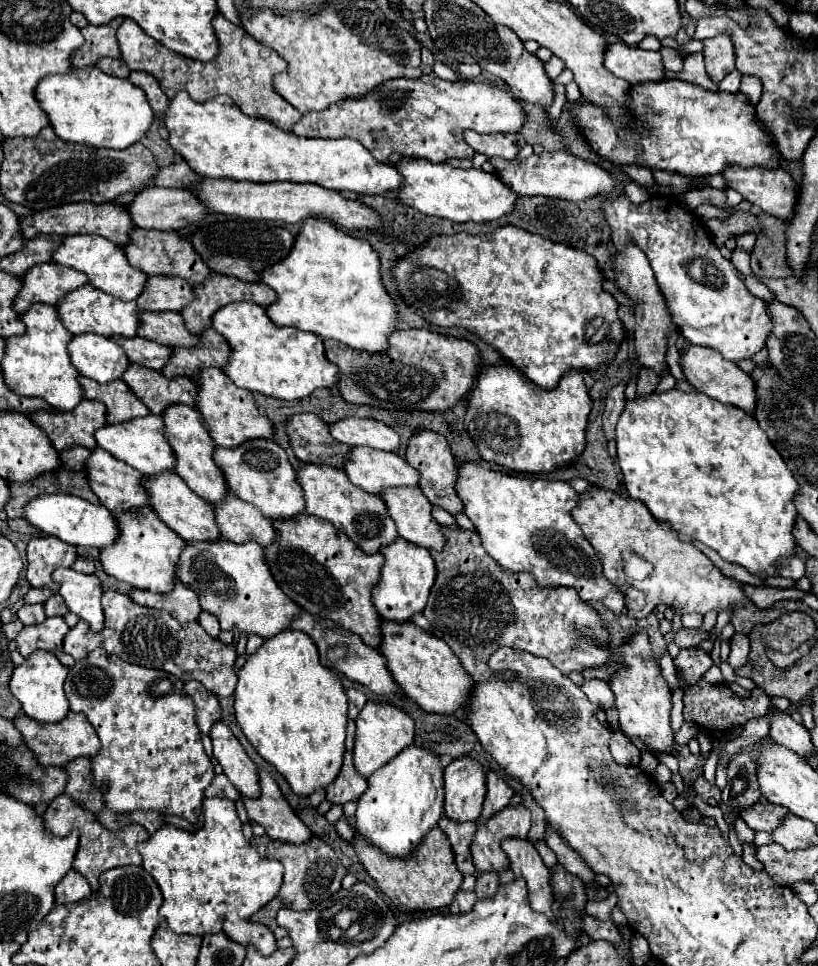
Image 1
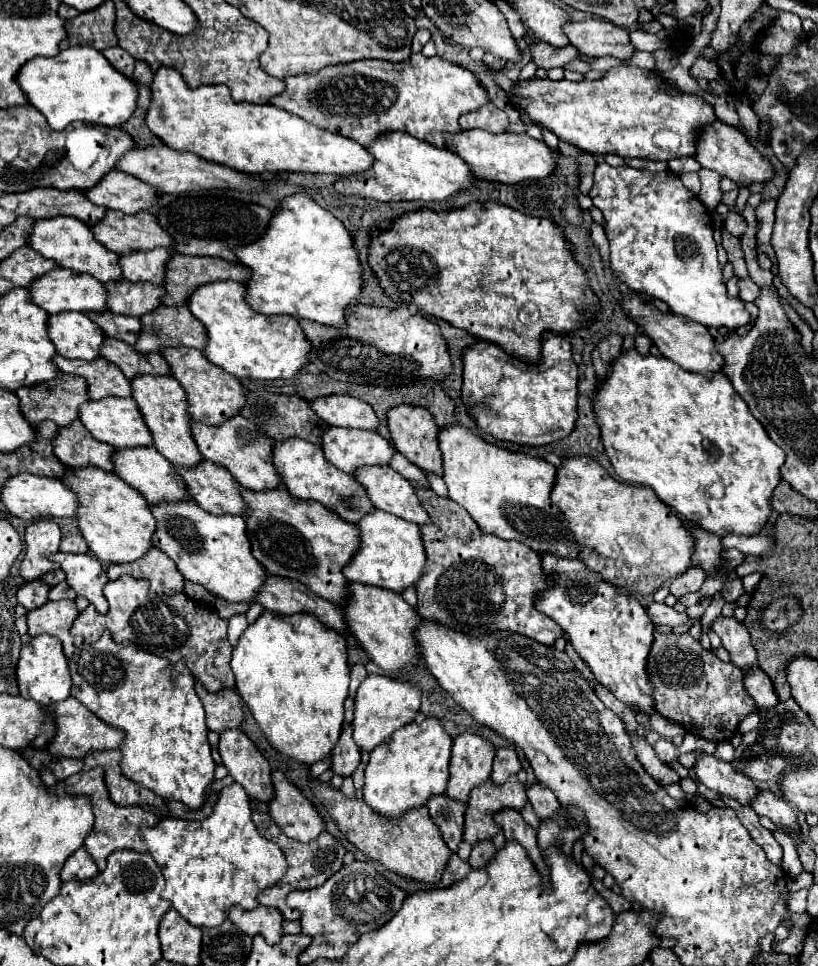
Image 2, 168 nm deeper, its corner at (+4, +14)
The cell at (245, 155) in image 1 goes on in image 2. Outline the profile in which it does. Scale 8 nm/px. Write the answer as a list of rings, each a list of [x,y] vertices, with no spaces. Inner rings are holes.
[[[161,67],[151,81],[151,105],[145,123],[153,135],[177,151],[191,151],[205,161],[213,161],[247,175],[299,171],[299,173],[363,173],[373,163],[365,147],[341,135],[333,135],[309,125],[273,105],[237,103],[225,85],[201,85],[189,89],[179,71]]]

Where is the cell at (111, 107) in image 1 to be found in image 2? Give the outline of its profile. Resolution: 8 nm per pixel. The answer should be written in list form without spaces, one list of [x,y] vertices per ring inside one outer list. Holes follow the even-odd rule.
[[[89,45],[69,47],[55,57],[29,59],[17,71],[17,83],[27,97],[27,103],[41,111],[55,131],[63,131],[73,121],[119,127],[137,107],[137,85],[127,77],[121,77],[103,53]]]

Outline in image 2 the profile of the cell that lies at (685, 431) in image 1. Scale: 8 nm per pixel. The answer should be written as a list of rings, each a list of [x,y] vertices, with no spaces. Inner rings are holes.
[[[629,349],[613,361],[611,373],[599,383],[593,413],[605,453],[625,483],[651,487],[665,505],[717,537],[729,533],[757,535],[767,523],[771,493],[781,481],[779,469],[785,453],[769,439],[763,425],[749,413],[749,407],[737,397],[723,373],[713,373],[709,379],[701,373],[685,371],[665,357],[639,355],[635,349]]]

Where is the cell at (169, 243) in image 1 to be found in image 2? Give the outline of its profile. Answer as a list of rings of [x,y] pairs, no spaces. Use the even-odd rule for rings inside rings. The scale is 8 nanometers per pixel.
[[[107,211],[101,221],[91,225],[91,231],[101,245],[117,255],[137,249],[147,251],[155,247],[173,249],[171,237],[157,225],[157,219],[147,211],[139,211],[133,215]]]

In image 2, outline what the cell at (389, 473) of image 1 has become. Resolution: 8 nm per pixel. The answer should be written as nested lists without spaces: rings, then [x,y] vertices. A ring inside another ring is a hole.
[[[327,427],[321,433],[325,459],[345,473],[361,465],[387,465],[395,449],[377,431]]]

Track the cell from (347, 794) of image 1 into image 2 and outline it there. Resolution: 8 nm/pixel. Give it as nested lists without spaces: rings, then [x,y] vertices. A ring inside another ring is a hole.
[[[343,723],[343,733],[339,737],[337,747],[331,751],[331,757],[333,757],[331,769],[337,775],[349,777],[359,767],[361,753],[359,753],[357,743],[353,741],[353,727],[351,727],[351,723]]]

